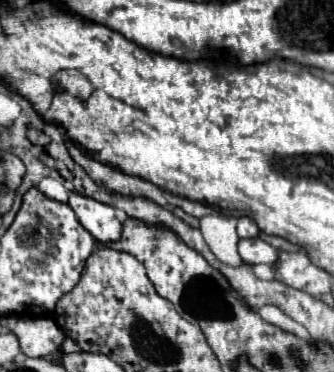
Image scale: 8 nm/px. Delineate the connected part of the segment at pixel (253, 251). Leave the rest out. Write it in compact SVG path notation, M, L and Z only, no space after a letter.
M250 238L250 240L240 240L238 242L238 254L246 264L268 264L274 266L278 260L278 252L266 244L260 238Z

